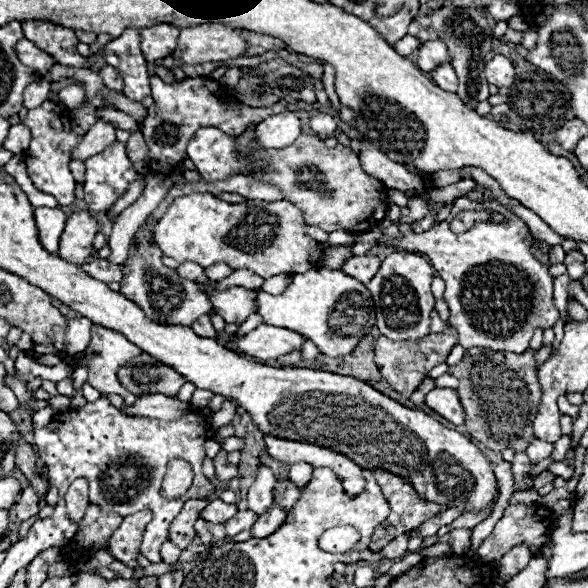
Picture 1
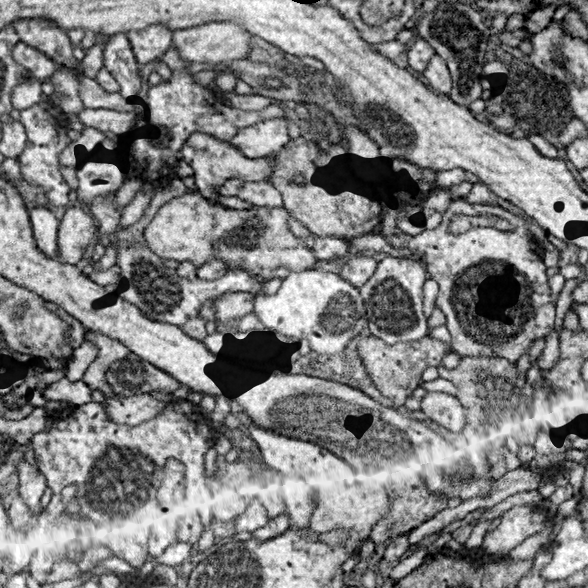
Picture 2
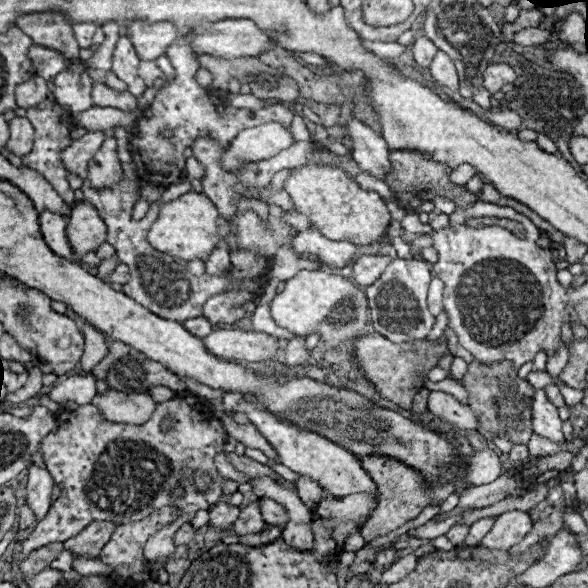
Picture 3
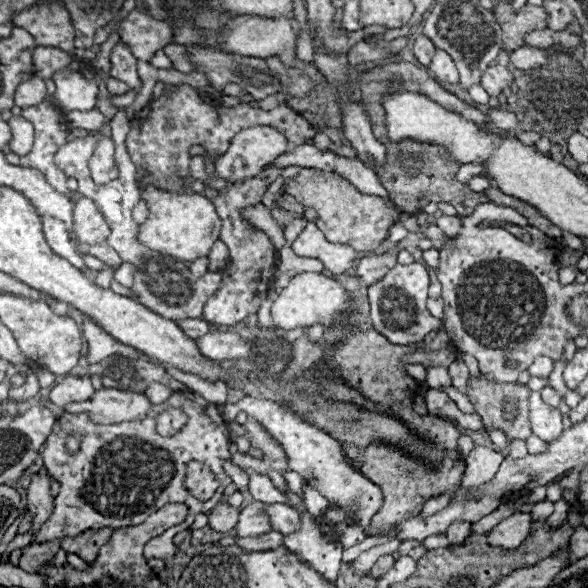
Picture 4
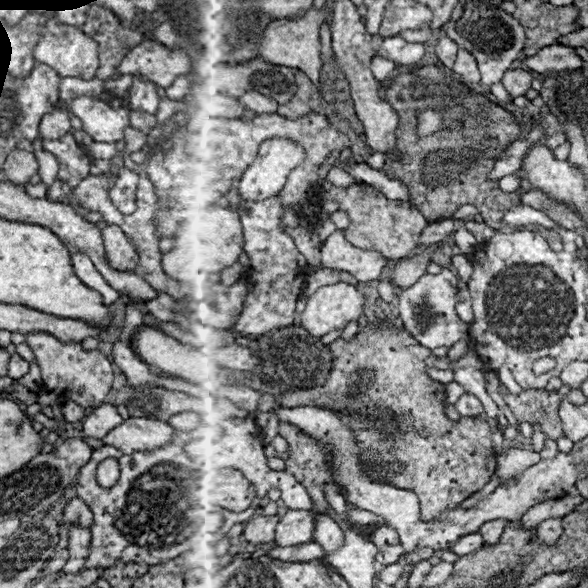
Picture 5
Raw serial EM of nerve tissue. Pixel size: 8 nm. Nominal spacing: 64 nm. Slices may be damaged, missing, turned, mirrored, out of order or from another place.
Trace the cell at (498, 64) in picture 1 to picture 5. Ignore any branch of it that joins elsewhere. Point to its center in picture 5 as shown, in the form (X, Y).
(518, 82)

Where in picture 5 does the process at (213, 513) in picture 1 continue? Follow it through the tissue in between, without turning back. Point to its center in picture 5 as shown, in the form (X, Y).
(261, 530)

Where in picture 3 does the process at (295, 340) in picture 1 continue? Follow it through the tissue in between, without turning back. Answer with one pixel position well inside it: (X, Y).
(231, 345)

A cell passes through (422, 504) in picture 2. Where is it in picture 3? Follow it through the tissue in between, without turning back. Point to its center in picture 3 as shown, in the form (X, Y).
(403, 496)

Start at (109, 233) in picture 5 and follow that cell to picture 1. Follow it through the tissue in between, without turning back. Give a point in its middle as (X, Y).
(76, 247)

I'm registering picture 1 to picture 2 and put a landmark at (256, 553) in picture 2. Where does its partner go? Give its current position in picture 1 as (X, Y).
(250, 555)

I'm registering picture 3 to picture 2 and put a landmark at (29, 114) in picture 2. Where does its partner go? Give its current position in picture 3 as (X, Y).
(35, 112)

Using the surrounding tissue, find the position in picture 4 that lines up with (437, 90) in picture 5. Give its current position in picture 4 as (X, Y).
(414, 86)

